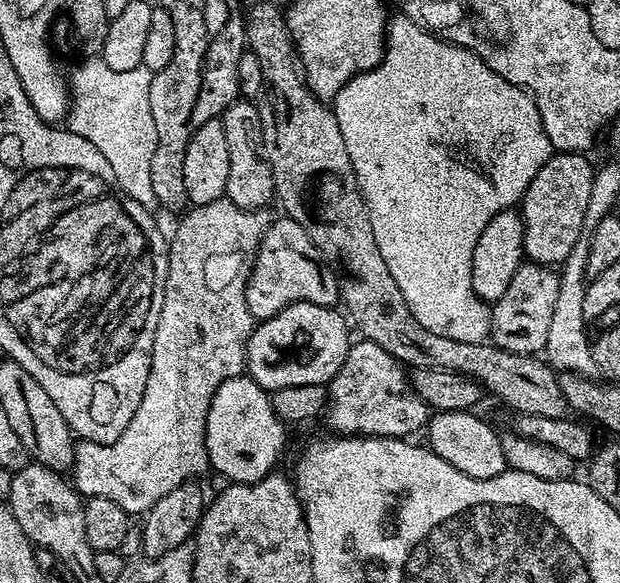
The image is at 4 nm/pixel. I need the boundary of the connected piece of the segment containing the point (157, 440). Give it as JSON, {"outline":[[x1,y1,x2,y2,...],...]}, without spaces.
{"outline":[[223,197,212,201,208,205,191,206,182,215,186,216,179,221,178,228,174,231,174,236,171,234,168,239,170,260,168,261,168,277,166,278,166,288,164,289,164,305,160,309,160,321,156,329,156,337,152,341,152,361,150,362,148,385,144,389,144,397,140,401,132,421,128,421,128,429,124,429,124,433,120,433,120,437,114,443,94,443,90,439,75,442,72,486,79,495,86,499,108,497,108,501,116,501,116,505,120,505,120,509,124,509,127,516,135,517,134,515,138,514,138,516,141,516,143,513,150,511,152,505,156,505,156,501,160,501,160,497,164,497,167,493,172,493,172,489,176,489,176,485,197,480,199,478,197,475,202,475,205,471,208,471,210,458,206,448,206,418,208,417,208,409,212,405,212,397,216,393,216,389,220,389,220,385,224,381,235,379,236,376,246,371,246,343,249,341,250,335,254,332,256,326,254,315,248,309,246,282,250,276,250,265,254,261,254,254,257,253,262,235,268,226,266,214,265,210,245,211,240,209,232,200]]}

